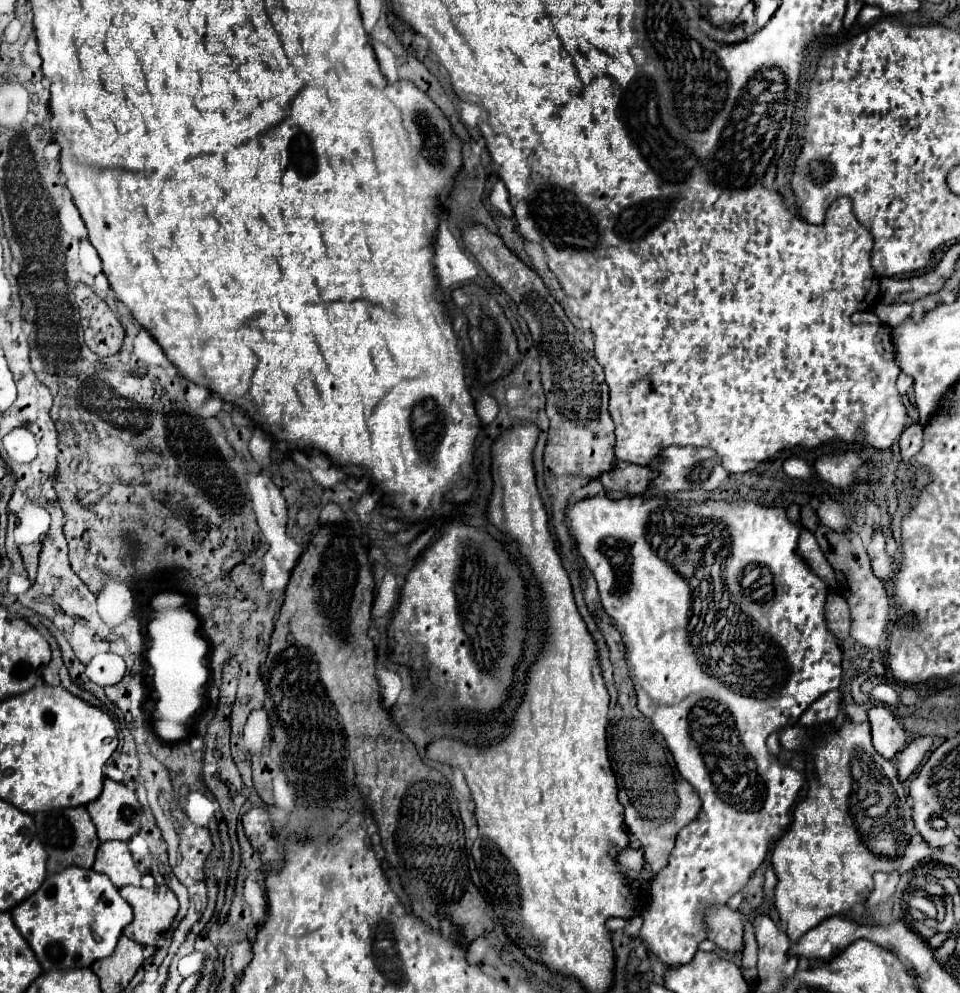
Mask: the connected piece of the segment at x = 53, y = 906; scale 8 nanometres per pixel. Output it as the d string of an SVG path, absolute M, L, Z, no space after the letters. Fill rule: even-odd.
M69 867L47 877L29 899L11 911L11 915L43 971L91 967L95 961L113 955L123 927L133 921L131 905L121 899L111 879L81 867Z

